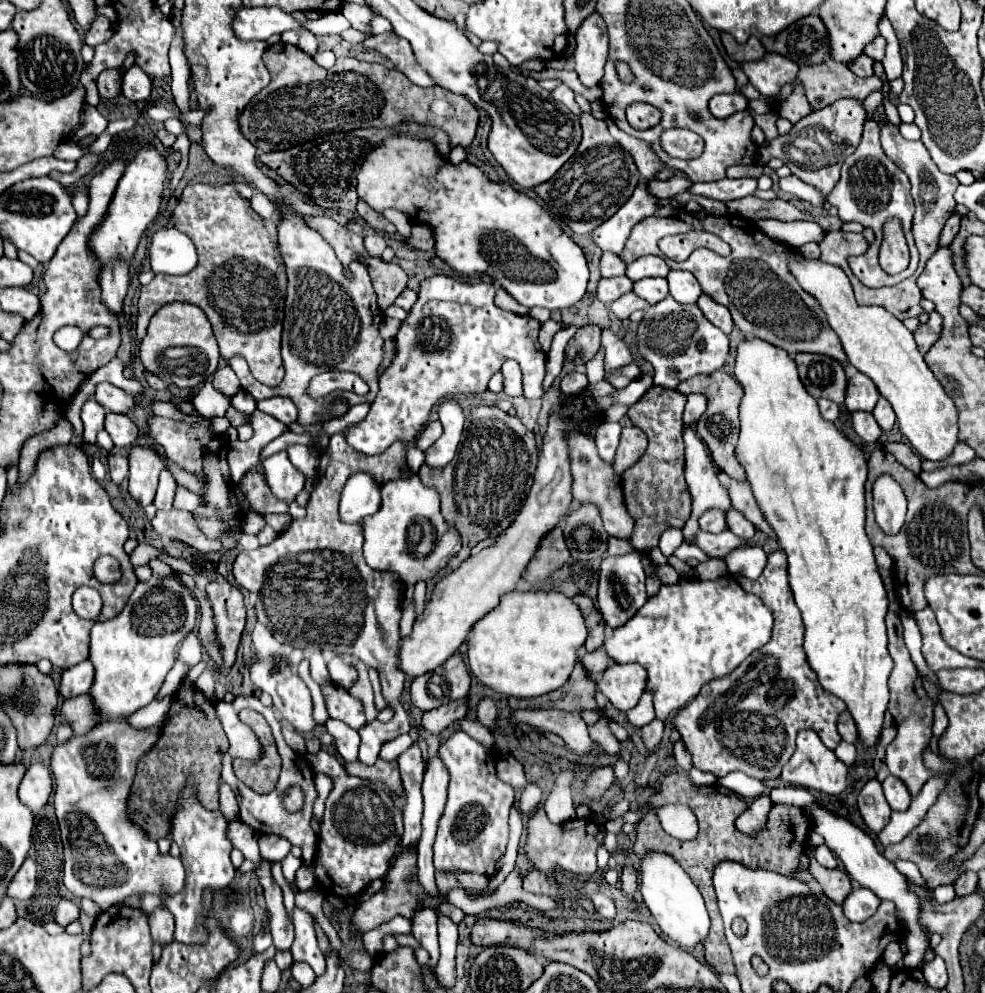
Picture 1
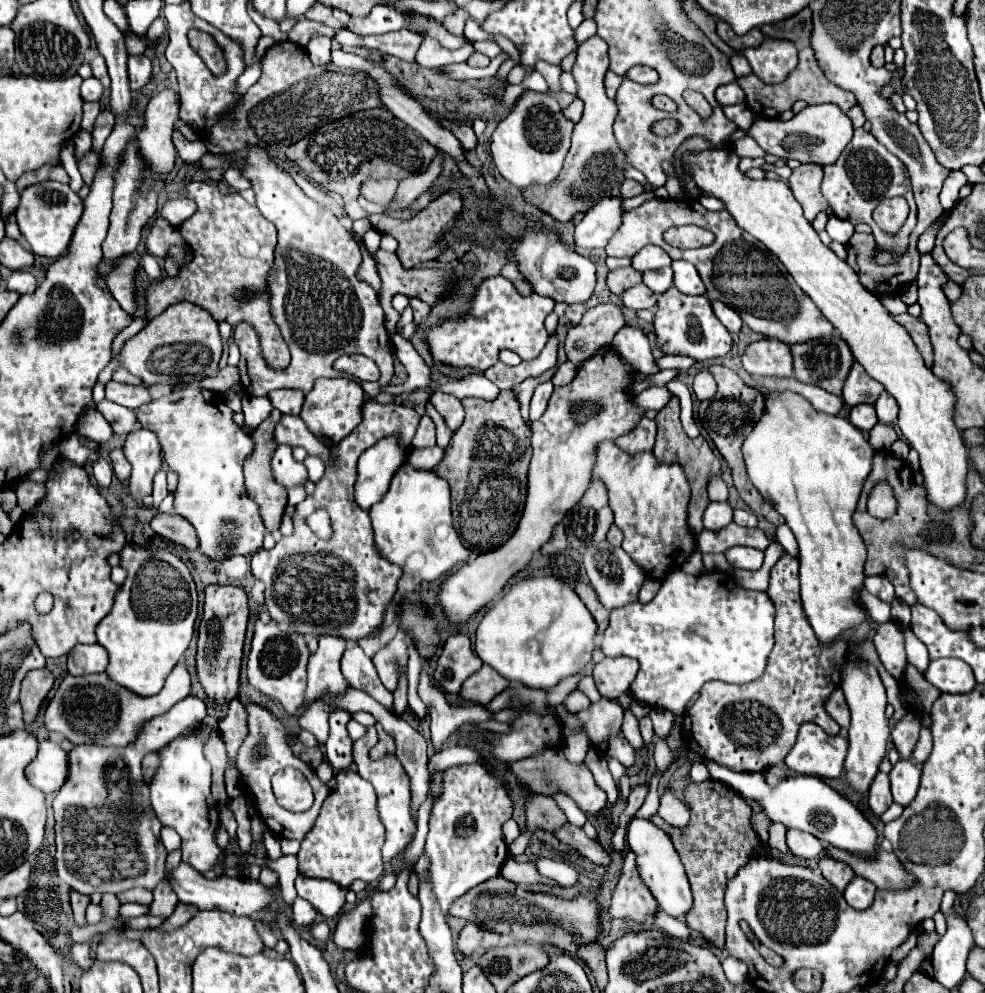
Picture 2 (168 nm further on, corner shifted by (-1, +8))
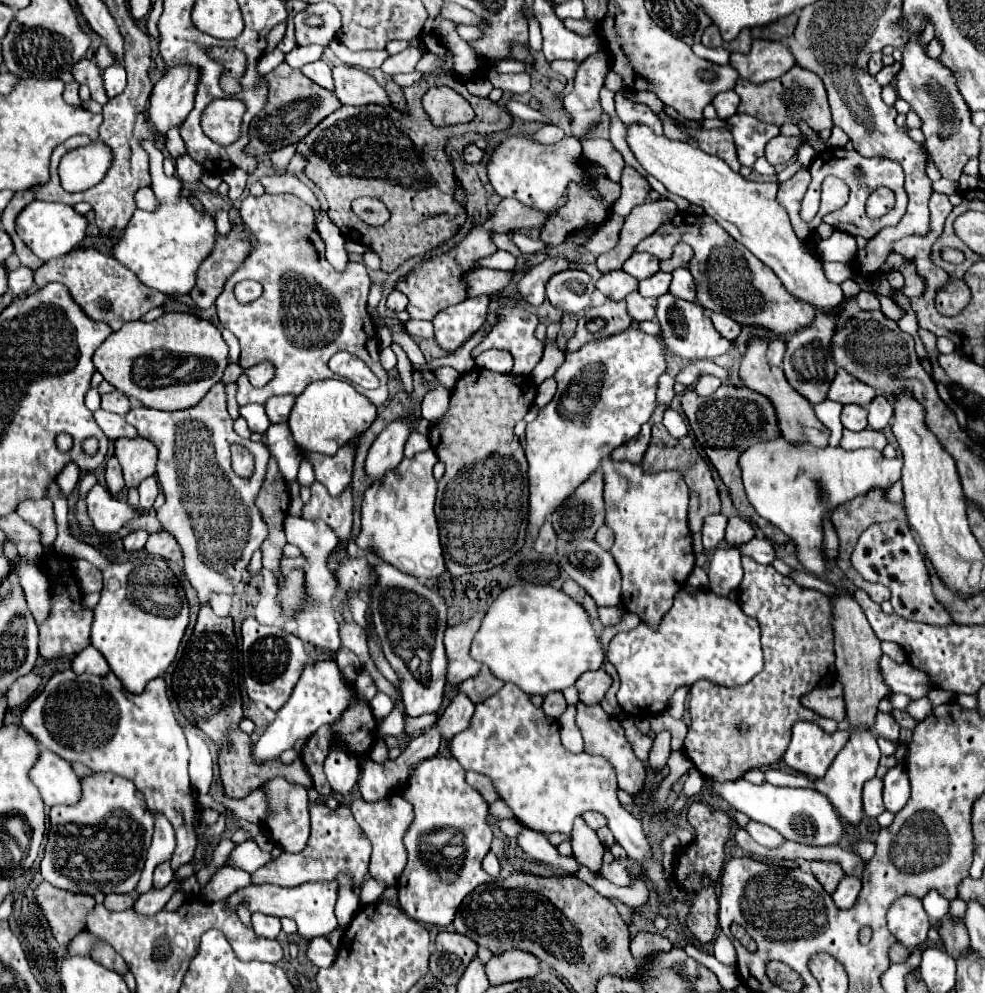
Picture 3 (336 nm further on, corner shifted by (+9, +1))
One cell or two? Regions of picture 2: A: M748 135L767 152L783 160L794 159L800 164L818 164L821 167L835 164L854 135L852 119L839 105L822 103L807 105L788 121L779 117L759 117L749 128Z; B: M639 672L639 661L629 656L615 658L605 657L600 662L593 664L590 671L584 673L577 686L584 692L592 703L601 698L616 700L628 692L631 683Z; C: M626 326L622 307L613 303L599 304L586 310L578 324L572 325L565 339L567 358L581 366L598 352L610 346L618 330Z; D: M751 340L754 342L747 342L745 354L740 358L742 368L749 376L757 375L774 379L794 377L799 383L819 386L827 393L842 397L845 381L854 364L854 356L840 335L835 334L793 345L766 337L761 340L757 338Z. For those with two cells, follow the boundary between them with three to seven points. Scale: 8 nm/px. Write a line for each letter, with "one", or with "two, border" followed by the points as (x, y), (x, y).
A: one
B: two, border (590, 670), (596, 689), (602, 697)
C: one
D: two, border (790, 345), (789, 351), (792, 358), (794, 376)

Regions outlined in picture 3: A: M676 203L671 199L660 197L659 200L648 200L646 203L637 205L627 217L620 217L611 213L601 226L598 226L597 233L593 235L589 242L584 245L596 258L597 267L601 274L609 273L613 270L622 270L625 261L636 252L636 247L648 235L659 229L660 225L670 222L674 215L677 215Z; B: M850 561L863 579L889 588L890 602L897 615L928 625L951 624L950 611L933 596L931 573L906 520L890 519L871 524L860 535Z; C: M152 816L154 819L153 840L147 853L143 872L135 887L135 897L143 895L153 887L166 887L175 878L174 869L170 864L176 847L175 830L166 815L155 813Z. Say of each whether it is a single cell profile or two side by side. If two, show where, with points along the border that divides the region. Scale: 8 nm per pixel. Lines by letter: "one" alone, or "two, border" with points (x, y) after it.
A: two, border (624, 218), (616, 244), (596, 258)
B: one
C: two, border (169, 860), (165, 859), (154, 867), (151, 877), (153, 886)

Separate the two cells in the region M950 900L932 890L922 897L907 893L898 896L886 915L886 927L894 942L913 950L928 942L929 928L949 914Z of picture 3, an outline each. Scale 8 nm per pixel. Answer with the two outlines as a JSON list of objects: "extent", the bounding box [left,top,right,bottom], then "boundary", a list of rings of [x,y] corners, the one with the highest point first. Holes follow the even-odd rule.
[{"extent":[921,890,950,924],"boundary":[[[937,890],[929,891],[927,895],[921,898],[923,908],[925,908],[927,916],[930,917],[930,922],[933,924],[949,914],[950,900],[941,896]]]},{"extent":[886,893,933,950],"boundary":[[[907,893],[898,896],[886,915],[886,927],[893,935],[894,942],[913,950],[928,942],[927,934],[933,925],[922,905],[922,898]]]}]

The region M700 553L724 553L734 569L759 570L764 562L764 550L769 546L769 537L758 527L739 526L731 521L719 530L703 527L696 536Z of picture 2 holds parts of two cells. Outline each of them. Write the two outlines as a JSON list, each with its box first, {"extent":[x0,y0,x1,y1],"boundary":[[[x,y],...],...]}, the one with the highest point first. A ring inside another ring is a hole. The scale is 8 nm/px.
[{"extent":[696,521,769,553],"boundary":[[[731,521],[719,530],[703,527],[703,531],[696,536],[696,547],[700,553],[725,553],[735,546],[749,546],[764,551],[769,546],[769,537],[758,527],[748,528],[739,526]]]},{"extent":[725,546,764,570],"boundary":[[[735,546],[725,551],[725,558],[734,569],[759,570],[764,562],[764,552],[749,546]]]}]

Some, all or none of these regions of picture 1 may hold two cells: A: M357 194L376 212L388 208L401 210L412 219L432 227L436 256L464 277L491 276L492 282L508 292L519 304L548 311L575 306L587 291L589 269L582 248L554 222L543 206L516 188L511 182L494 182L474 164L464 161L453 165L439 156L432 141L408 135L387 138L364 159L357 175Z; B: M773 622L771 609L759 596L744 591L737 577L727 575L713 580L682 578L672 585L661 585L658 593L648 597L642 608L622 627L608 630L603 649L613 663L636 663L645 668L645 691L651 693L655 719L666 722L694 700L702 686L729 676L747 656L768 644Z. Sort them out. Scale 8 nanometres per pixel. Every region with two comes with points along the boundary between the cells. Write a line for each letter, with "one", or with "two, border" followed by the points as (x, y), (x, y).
A: one
B: one

